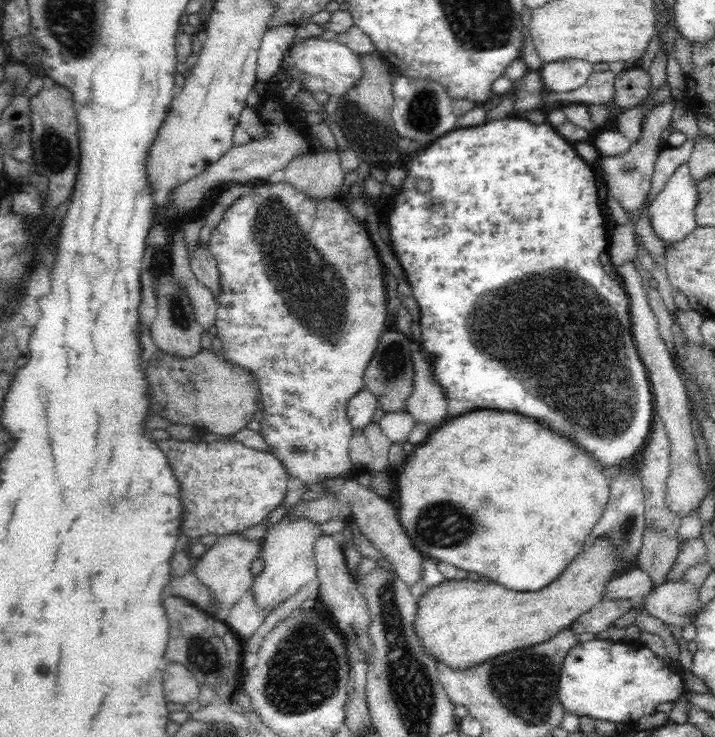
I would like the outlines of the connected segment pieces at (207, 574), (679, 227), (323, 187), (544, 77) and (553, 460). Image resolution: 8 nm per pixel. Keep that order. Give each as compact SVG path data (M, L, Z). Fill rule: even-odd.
M242 533L218 536L216 542L199 558L195 560L193 571L199 582L207 587L212 594L212 601L216 601L213 608L231 609L239 598L251 588L253 572L252 559L260 557L261 546L256 539L243 537Z
M687 162L680 164L674 175L668 180L666 187L652 200L648 212L654 232L662 243L674 245L681 242L697 227L694 215L697 198L698 184L694 183L690 177L690 167Z
M338 150L320 151L315 156L304 156L290 162L286 168L288 184L306 194L312 201L338 198L343 189L345 172Z
M576 58L543 63L540 76L546 92L570 92L580 88L592 74L593 64Z
M498 410L468 412L449 418L446 423L432 430L420 444L420 448L415 448L416 452L406 459L406 464L403 464L404 472L398 476L398 520L412 539L415 549L436 562L442 561L468 572L476 572L483 579L497 582L516 592L542 590L554 582L587 544L587 536L607 505L610 481L600 472L599 466L592 461L590 455L584 454L584 451L567 438L562 438L561 434L552 432L553 430L540 426L536 419Z

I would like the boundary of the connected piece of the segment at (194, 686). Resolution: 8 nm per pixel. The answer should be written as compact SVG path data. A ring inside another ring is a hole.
M167 663L163 674L166 701L188 704L199 697L199 683L183 664Z

